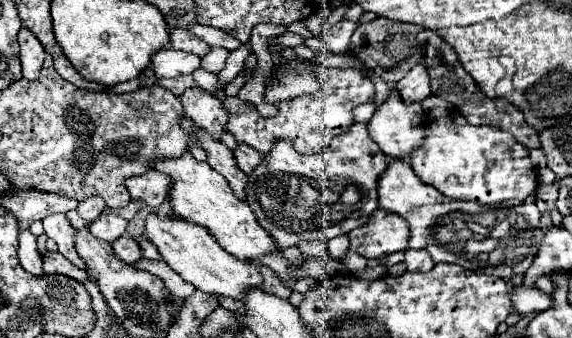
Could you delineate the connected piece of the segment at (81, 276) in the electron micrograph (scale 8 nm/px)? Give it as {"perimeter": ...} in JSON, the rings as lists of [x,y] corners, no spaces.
{"perimeter":[[[47,253],[47,257],[43,259],[43,271],[47,275],[65,275],[65,277],[71,277],[71,279],[75,279],[79,283],[85,283],[89,279],[85,269],[75,267],[71,261],[67,261],[59,253]]]}

